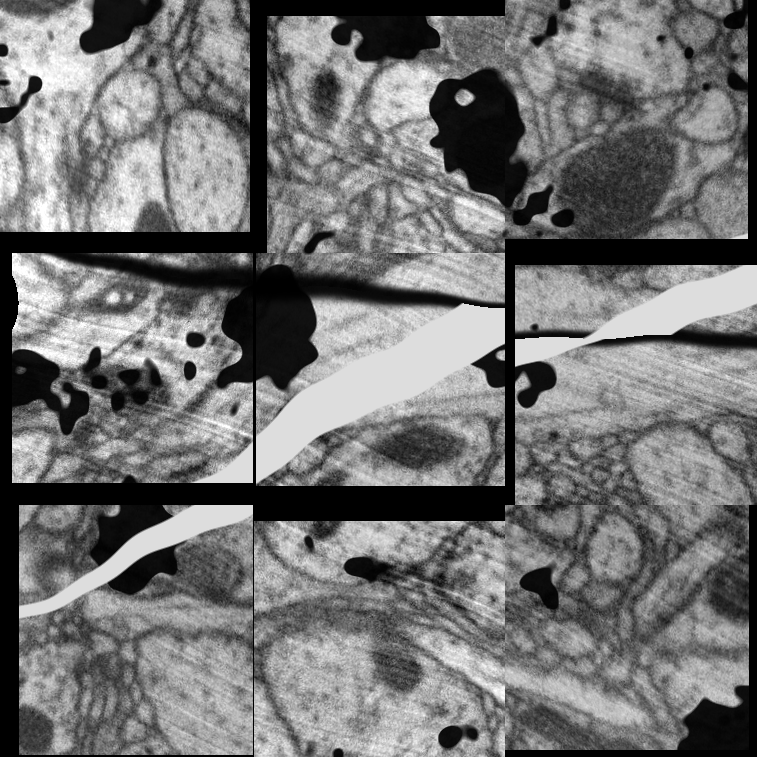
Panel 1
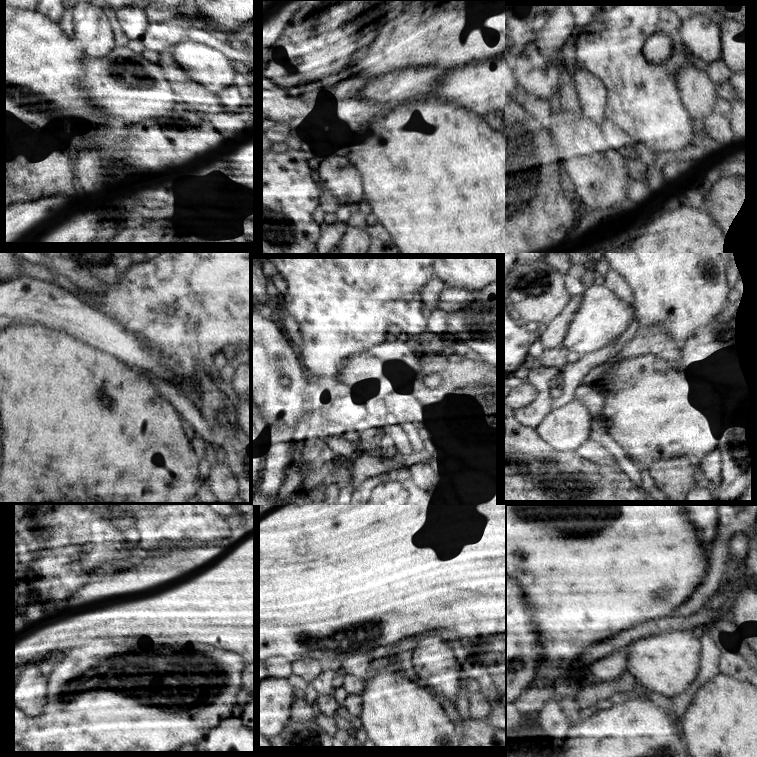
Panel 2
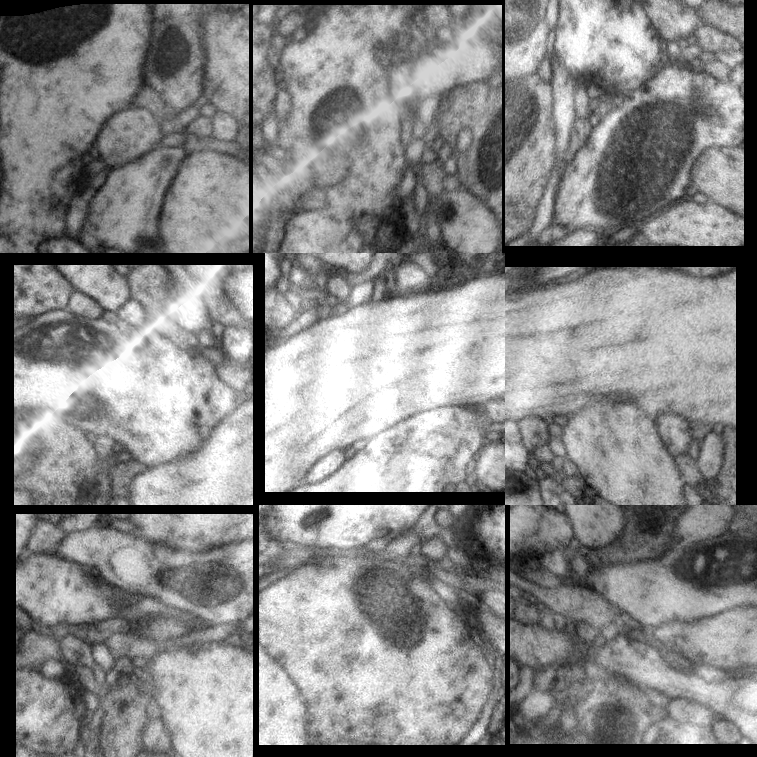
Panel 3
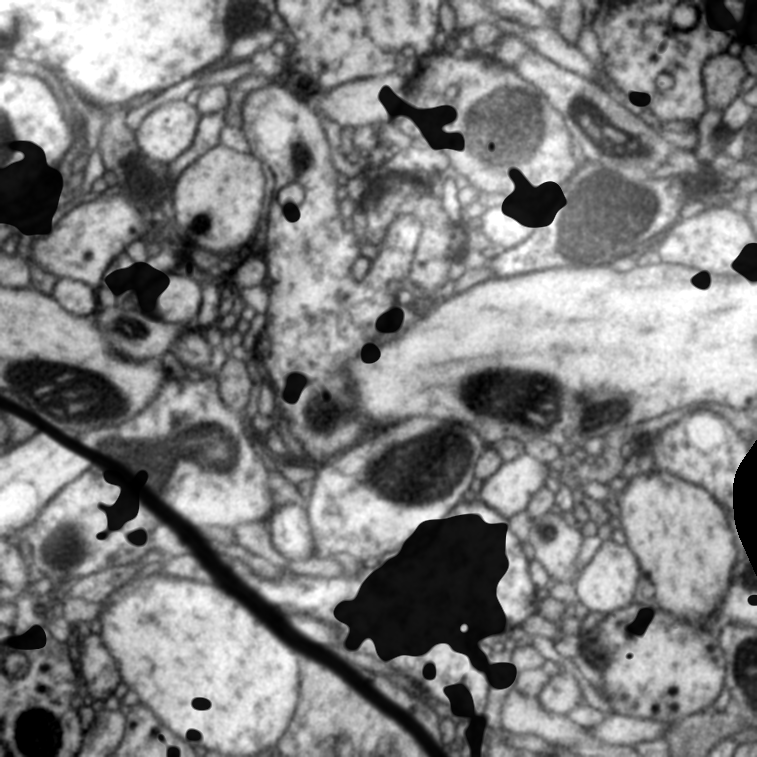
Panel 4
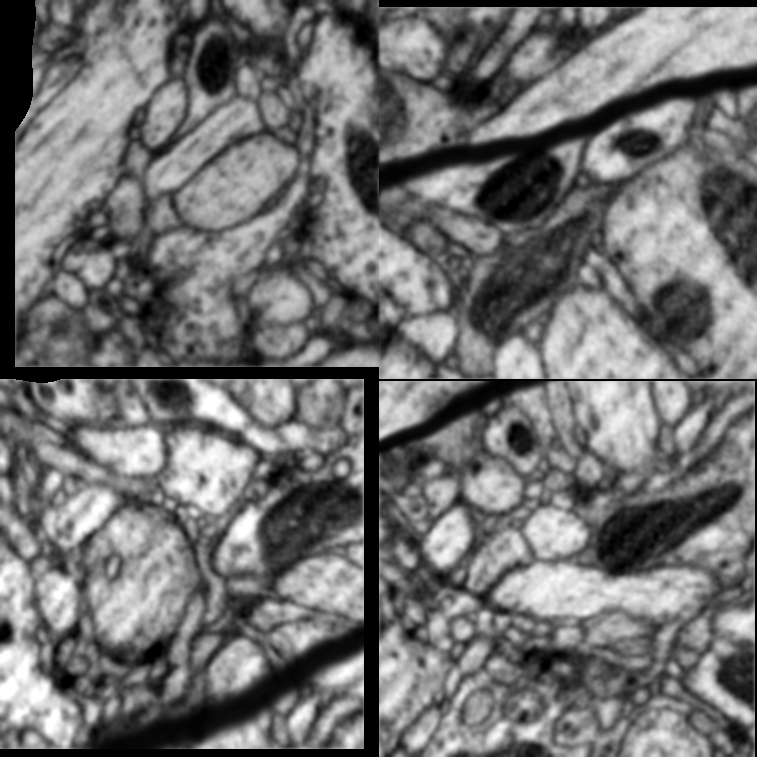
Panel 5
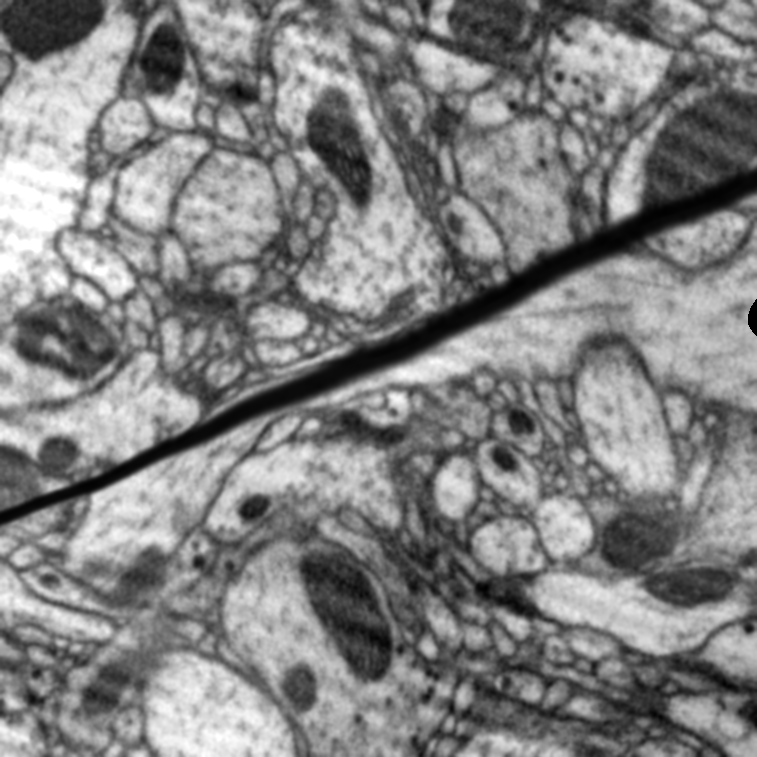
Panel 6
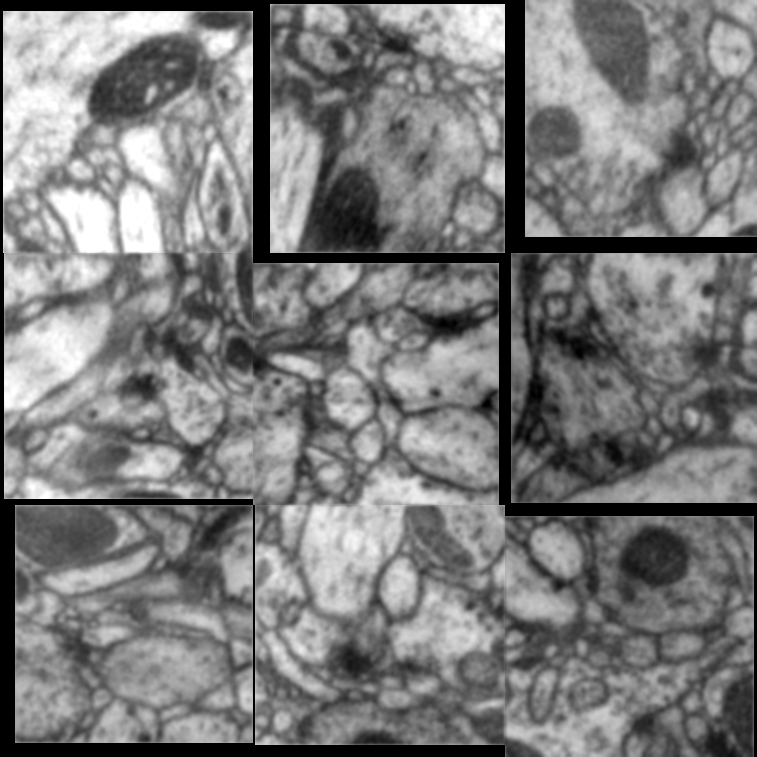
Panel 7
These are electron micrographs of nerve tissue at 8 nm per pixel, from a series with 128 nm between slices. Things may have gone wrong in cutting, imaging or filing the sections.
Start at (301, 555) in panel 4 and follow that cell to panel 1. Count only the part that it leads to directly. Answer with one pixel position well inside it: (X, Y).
(310, 455)

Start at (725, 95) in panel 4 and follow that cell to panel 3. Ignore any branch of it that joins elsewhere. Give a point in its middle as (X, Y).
(672, 21)

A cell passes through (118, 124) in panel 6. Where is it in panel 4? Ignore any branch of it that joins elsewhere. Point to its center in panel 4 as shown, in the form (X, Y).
(167, 133)

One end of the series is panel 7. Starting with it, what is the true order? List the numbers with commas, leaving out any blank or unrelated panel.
7, 5, 6, 3, 1, 2, 4

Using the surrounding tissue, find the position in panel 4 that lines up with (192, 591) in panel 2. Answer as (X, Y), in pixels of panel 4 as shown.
(438, 375)

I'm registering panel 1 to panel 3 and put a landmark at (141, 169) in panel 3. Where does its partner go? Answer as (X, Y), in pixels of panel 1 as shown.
(137, 142)

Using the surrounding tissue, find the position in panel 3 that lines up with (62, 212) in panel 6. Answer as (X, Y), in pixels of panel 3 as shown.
(51, 226)

